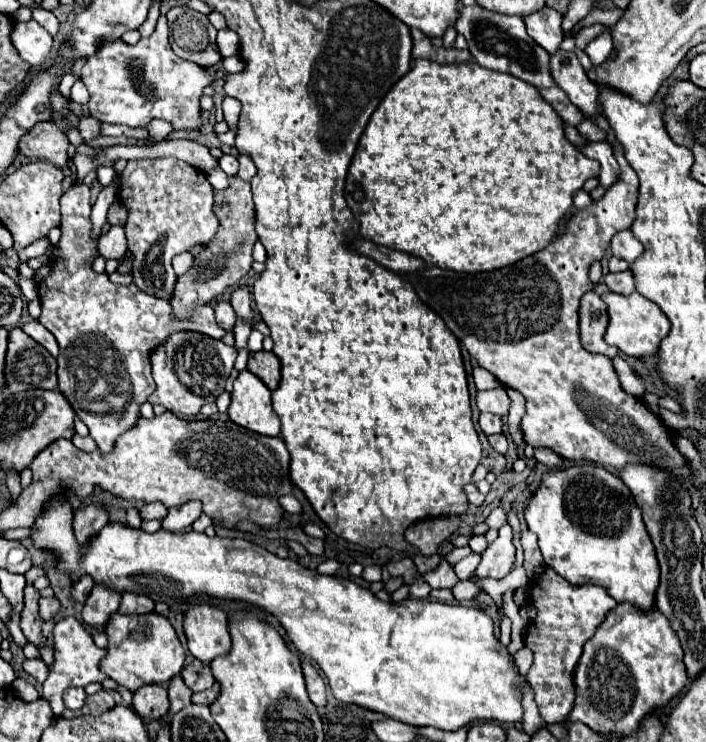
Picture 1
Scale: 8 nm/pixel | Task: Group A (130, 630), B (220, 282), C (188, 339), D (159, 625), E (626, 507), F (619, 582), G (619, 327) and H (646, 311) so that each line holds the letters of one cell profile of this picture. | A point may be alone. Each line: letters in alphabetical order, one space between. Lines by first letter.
A D
B
C
E F
G H

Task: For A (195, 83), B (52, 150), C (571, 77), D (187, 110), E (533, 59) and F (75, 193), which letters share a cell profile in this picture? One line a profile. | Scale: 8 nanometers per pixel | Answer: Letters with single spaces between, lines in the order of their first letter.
A D
B
C
E
F

